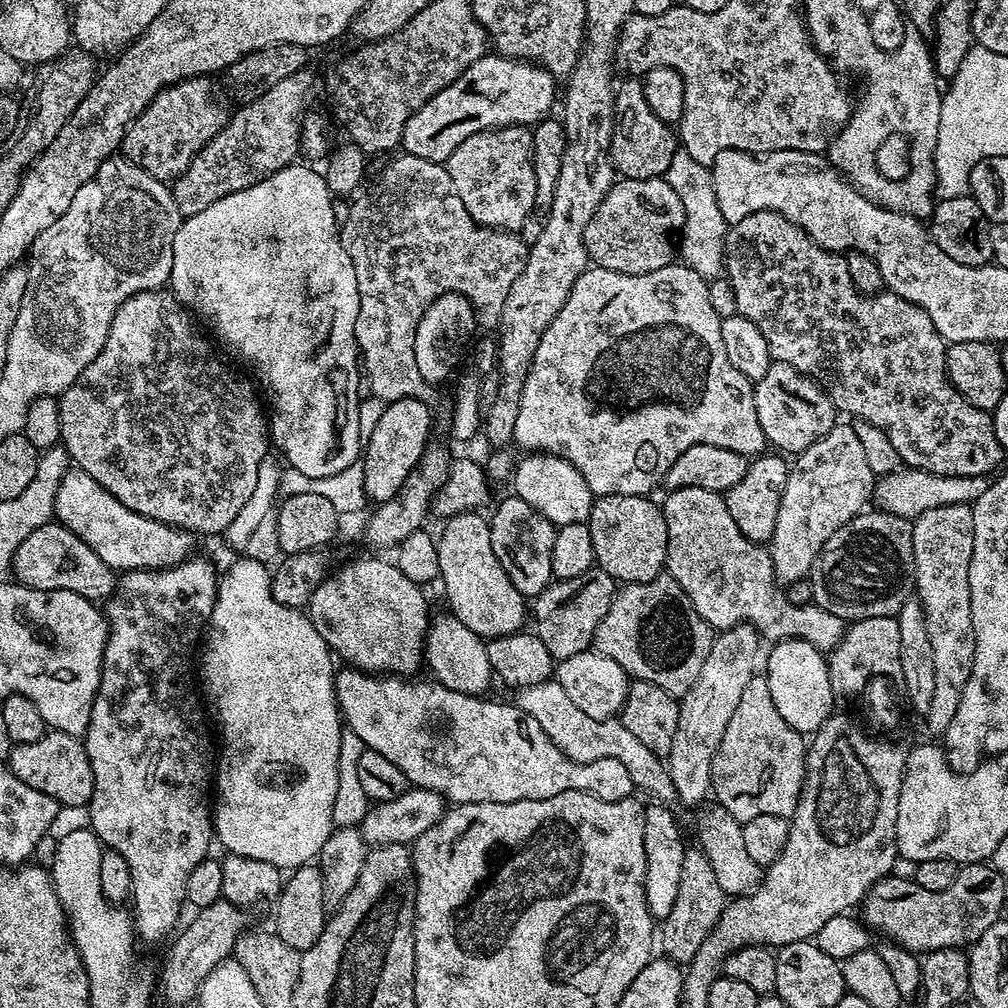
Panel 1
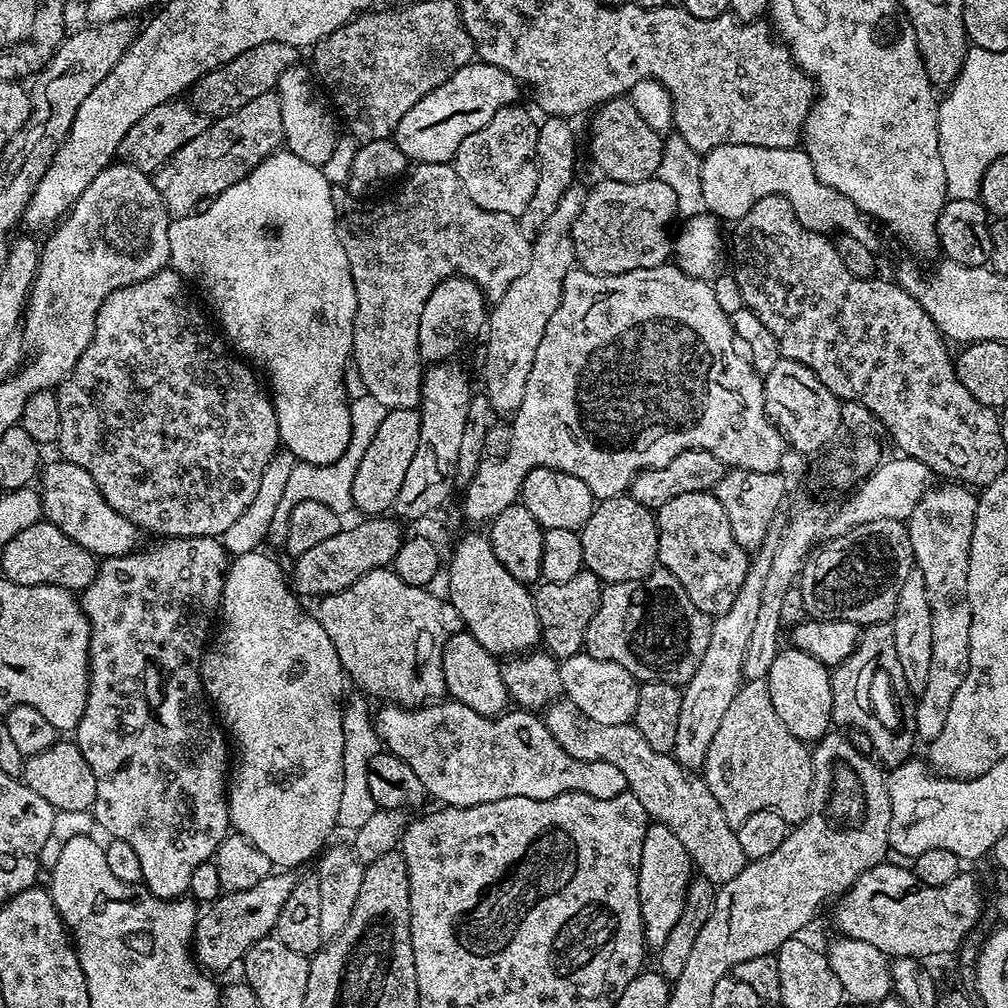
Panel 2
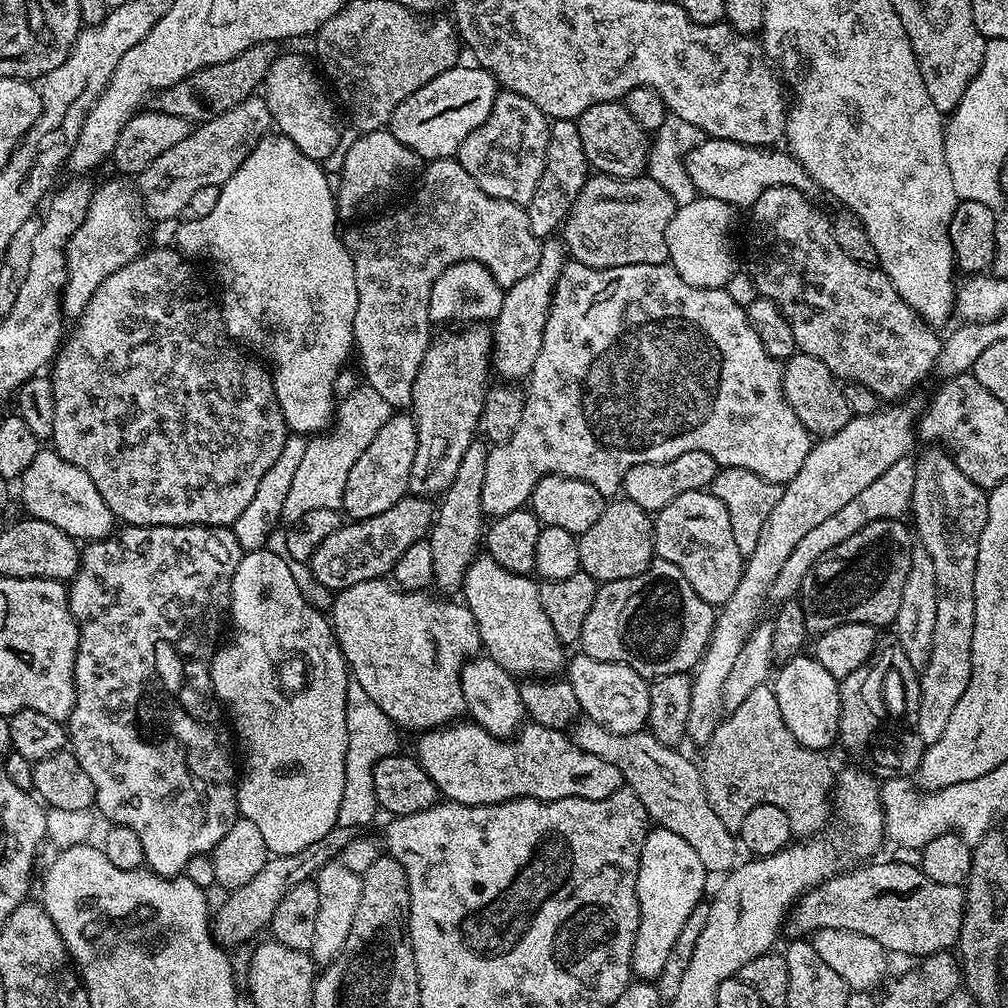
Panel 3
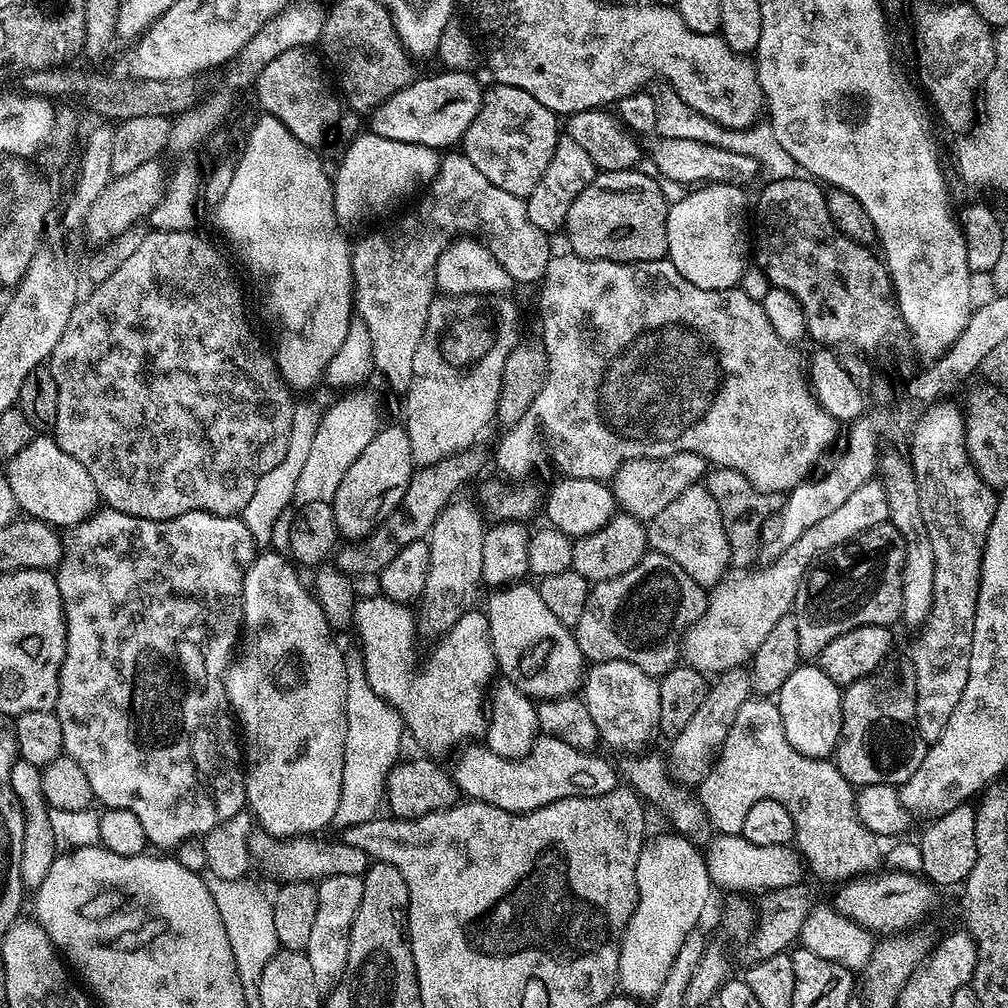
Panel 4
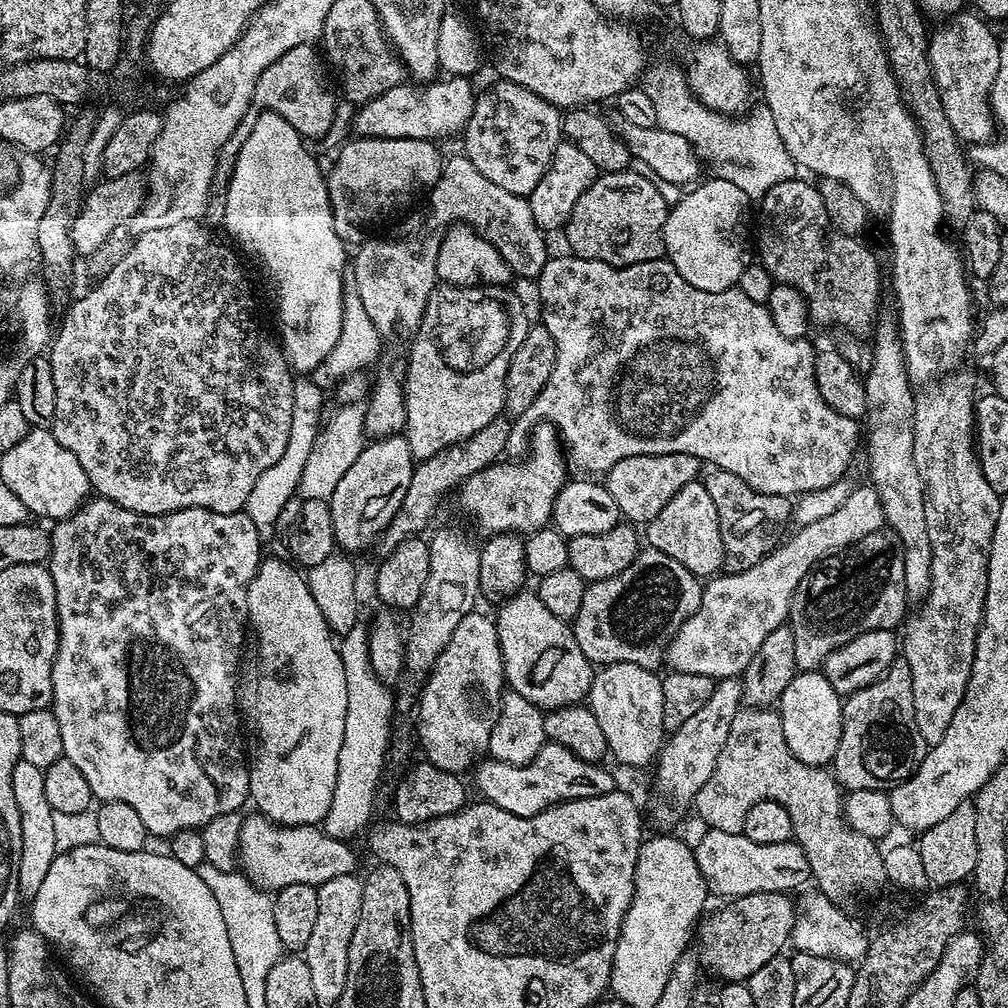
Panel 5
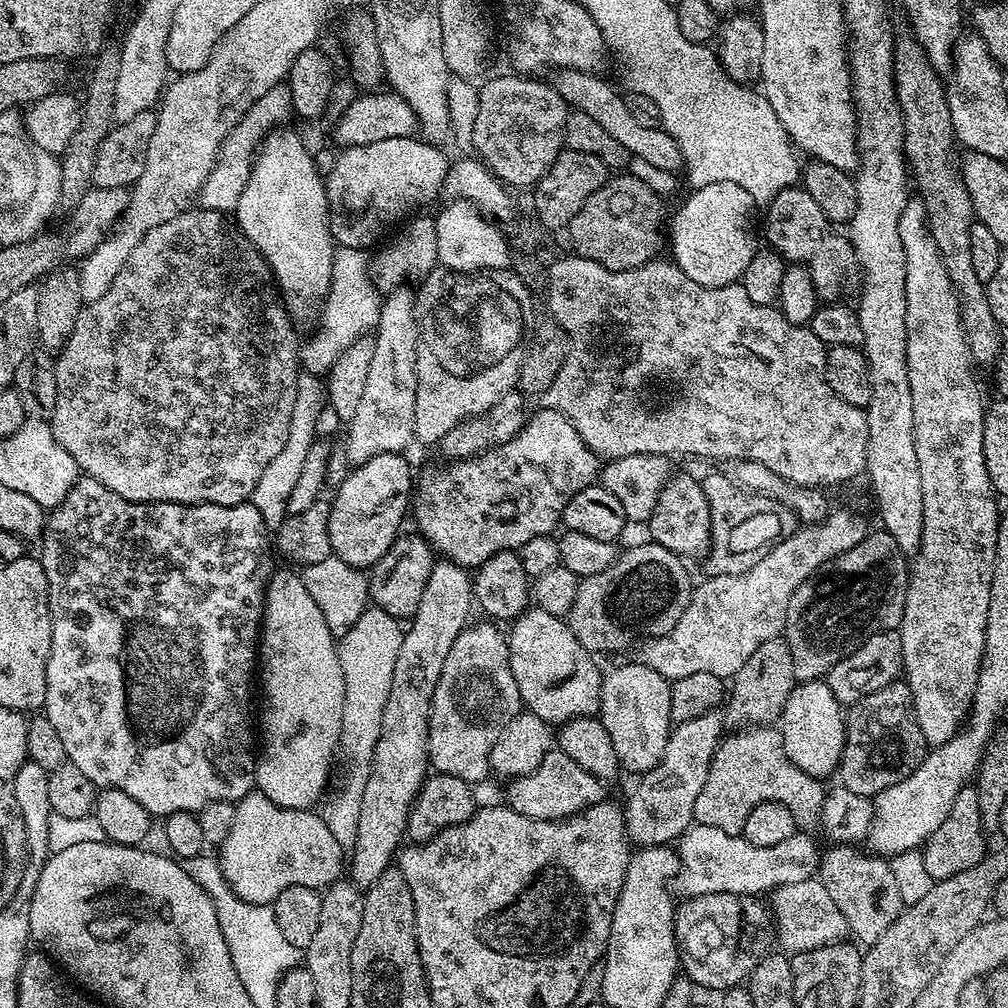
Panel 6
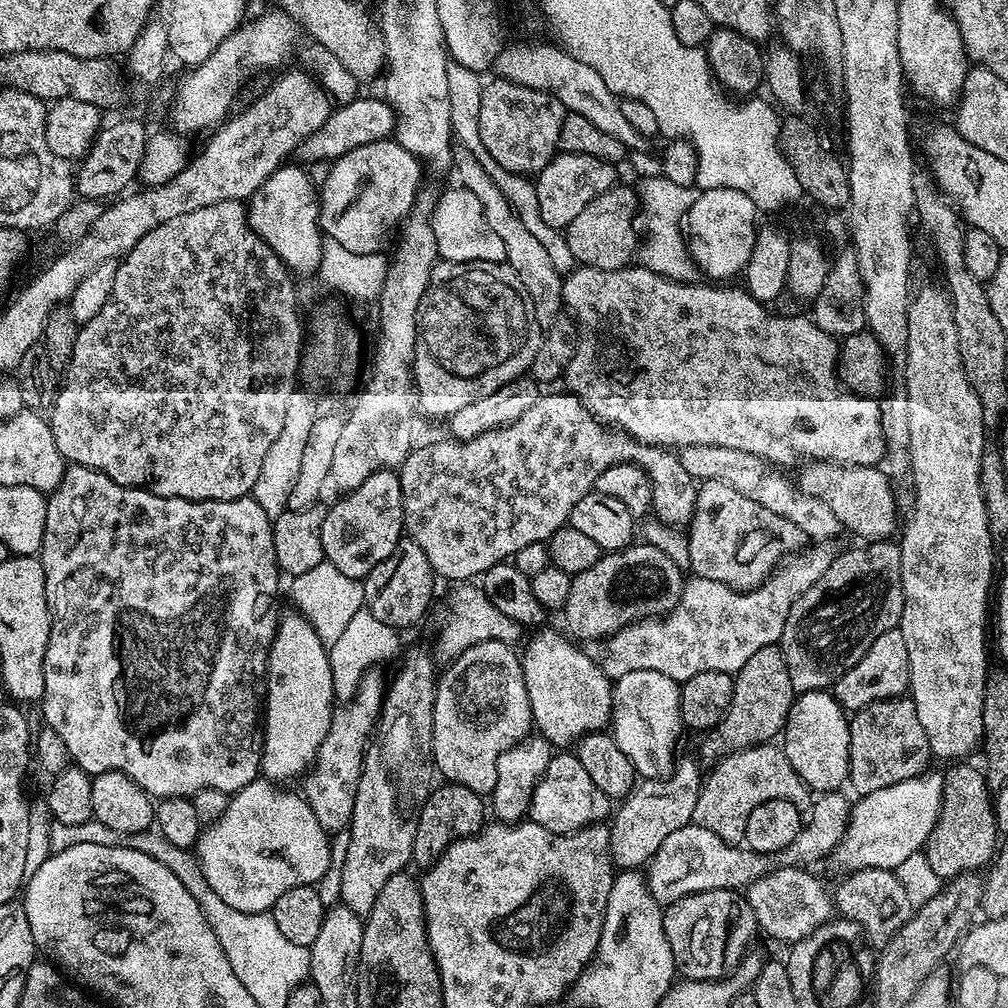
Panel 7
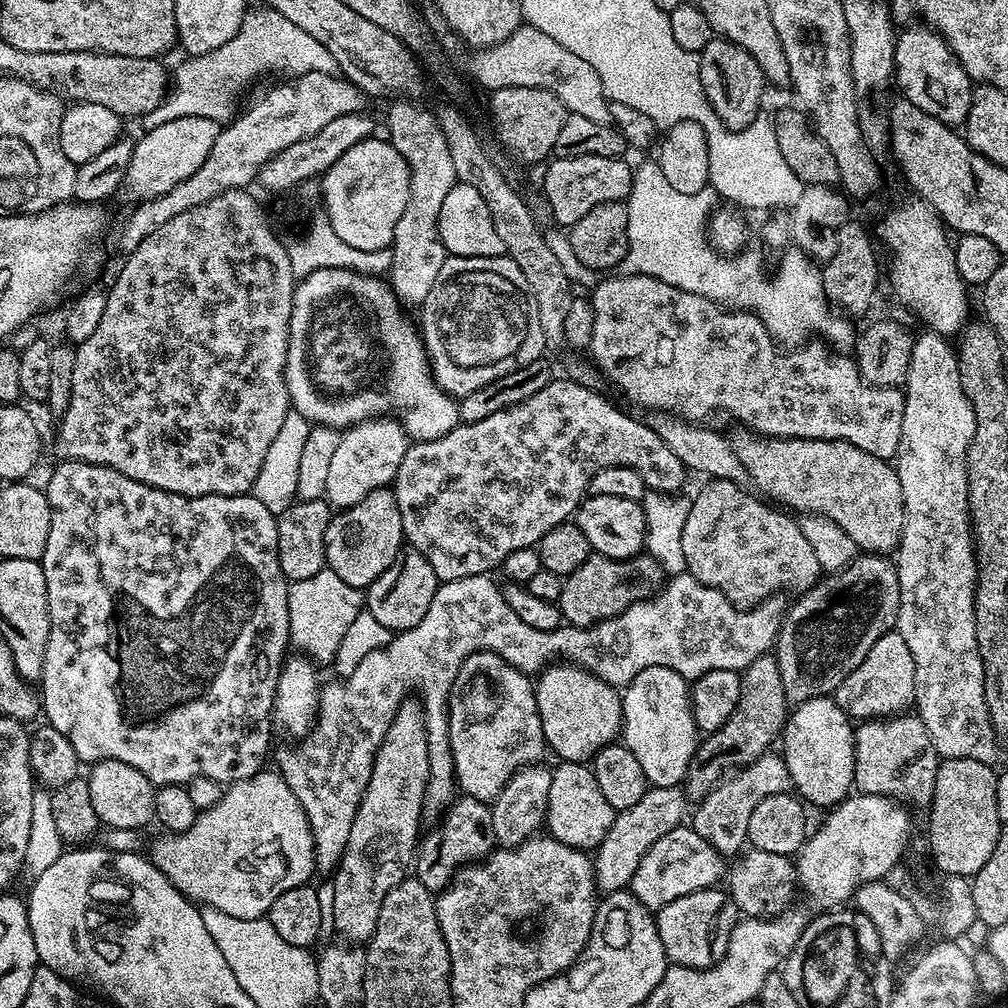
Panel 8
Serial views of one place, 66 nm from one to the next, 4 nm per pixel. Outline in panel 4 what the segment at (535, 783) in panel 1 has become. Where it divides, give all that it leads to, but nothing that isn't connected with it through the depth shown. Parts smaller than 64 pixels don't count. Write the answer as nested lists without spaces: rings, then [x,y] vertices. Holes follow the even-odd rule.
[[[541,735],[529,752],[518,760],[502,758],[486,746],[472,747],[476,746],[465,747],[456,765],[450,768],[457,789],[463,795],[465,792],[468,800],[481,800],[483,804],[498,806],[507,812],[532,812],[562,798],[601,796],[618,787],[614,764],[596,756],[595,751],[583,752],[574,746],[566,746],[566,742],[553,736]]]

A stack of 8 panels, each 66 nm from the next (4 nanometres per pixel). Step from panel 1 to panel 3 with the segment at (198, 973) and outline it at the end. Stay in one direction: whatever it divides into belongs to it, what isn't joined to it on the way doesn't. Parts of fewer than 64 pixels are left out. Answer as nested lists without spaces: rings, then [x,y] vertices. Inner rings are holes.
[[[336,825],[327,831],[318,842],[312,842],[306,846],[305,850],[300,850],[292,855],[269,857],[269,860],[263,864],[261,870],[258,870],[258,874],[250,882],[246,882],[245,886],[233,889],[218,910],[213,911],[210,927],[216,943],[224,948],[231,948],[230,946],[236,948],[244,945],[242,943],[254,937],[263,927],[265,929],[272,921],[278,902],[294,886],[300,885],[306,880],[312,880],[322,866],[333,863],[339,857],[340,852],[351,841],[344,840],[344,836],[340,836],[340,832],[350,832],[352,829],[352,827]]]

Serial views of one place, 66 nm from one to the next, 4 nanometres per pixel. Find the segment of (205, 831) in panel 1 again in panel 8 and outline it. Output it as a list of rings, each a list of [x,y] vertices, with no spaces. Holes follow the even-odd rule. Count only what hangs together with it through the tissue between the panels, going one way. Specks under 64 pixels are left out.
[[[64,460],[60,462],[60,465],[53,470],[48,484],[46,483],[46,491],[48,493],[48,501],[52,507],[52,513],[50,514],[50,538],[46,538],[46,550],[39,559],[40,565],[43,566],[46,574],[46,594],[48,595],[48,613],[50,614],[50,638],[46,642],[44,669],[40,671],[38,681],[39,687],[42,689],[43,719],[48,719],[45,721],[51,728],[58,730],[58,734],[65,736],[70,742],[70,746],[74,746],[77,761],[117,760],[118,762],[126,762],[130,766],[134,766],[134,770],[142,770],[142,774],[146,774],[146,778],[151,780],[153,785],[156,786],[161,784],[187,785],[188,781],[199,776],[214,778],[218,783],[227,786],[238,780],[248,780],[256,772],[261,771],[265,767],[264,759],[267,756],[269,759],[270,749],[273,747],[272,728],[274,732],[274,724],[270,717],[273,715],[276,703],[276,687],[278,686],[280,669],[286,659],[284,651],[290,648],[290,637],[288,634],[290,630],[290,610],[288,609],[289,581],[284,579],[282,566],[278,562],[277,513],[266,510],[266,506],[262,506],[262,502],[258,502],[258,498],[251,494],[242,496],[183,496],[182,494],[174,494],[161,488],[155,488],[149,484],[143,484],[113,468],[107,468],[101,464],[87,464],[81,460]]]

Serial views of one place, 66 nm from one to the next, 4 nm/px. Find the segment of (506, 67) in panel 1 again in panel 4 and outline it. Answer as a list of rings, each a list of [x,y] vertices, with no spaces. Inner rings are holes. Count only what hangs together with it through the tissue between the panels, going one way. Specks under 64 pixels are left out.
[[[440,70],[437,76],[421,75],[370,114],[370,130],[375,136],[394,138],[394,142],[410,142],[437,150],[459,145],[484,101],[485,89],[480,88],[472,75],[471,71],[451,70]]]

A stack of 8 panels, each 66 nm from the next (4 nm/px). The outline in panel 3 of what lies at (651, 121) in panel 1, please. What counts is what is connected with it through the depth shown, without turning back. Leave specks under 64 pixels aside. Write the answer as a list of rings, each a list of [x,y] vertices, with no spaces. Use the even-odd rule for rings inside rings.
[[[611,100],[598,106],[590,106],[582,115],[576,117],[578,134],[582,138],[582,150],[586,150],[589,165],[597,173],[617,176],[619,180],[629,180],[631,176],[641,175],[648,166],[649,133],[645,132],[623,103]]]

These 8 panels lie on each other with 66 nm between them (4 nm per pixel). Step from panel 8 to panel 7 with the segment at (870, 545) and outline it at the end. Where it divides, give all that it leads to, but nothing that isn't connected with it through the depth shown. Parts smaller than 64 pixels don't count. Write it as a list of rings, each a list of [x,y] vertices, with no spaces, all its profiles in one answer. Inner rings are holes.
[[[814,460],[801,468],[804,469],[800,472],[798,487],[814,498],[822,498],[822,502],[834,510],[841,529],[848,531],[849,528],[864,542],[887,540],[892,531],[897,531],[894,484],[883,468],[870,464],[834,464],[830,460]]]

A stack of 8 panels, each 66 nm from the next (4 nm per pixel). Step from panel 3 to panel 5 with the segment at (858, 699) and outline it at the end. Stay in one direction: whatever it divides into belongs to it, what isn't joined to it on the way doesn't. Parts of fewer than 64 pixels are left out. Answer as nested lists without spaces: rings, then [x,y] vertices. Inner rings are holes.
[[[897,658],[883,676],[879,676],[870,686],[852,693],[843,701],[843,705],[842,738],[830,765],[830,771],[840,783],[841,789],[848,792],[888,790],[916,773],[930,745],[922,738],[922,734],[918,734],[918,722],[914,722],[914,686],[908,663]]]

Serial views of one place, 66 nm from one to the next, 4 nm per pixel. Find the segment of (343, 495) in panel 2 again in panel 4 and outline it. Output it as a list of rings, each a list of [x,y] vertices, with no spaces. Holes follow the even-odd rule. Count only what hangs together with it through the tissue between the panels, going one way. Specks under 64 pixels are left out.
[[[360,386],[349,389],[341,395],[344,397],[338,401],[334,400],[324,412],[323,420],[319,423],[317,433],[314,434],[308,461],[301,471],[301,477],[298,478],[293,500],[297,507],[309,505],[310,502],[331,503],[343,475],[354,464],[354,459],[366,450],[366,445],[374,438],[374,434],[379,432],[382,426],[380,398],[368,388]]]

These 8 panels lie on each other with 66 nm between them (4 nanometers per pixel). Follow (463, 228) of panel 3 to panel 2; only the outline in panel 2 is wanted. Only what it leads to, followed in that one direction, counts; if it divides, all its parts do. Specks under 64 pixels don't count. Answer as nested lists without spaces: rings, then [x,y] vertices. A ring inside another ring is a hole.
[[[451,163],[416,164],[403,177],[400,186],[401,188],[397,190],[393,200],[384,200],[381,204],[366,209],[365,212],[356,212],[353,216],[346,217],[345,220],[343,217],[342,223],[339,225],[340,241],[346,250],[346,258],[350,266],[350,274],[354,278],[354,290],[356,291],[356,313],[352,319],[351,359],[354,361],[354,368],[356,364],[356,372],[360,375],[361,382],[364,383],[363,391],[374,395],[389,410],[393,408],[419,409],[420,407],[420,385],[424,383],[424,372],[418,346],[418,322],[422,322],[422,310],[426,306],[426,298],[430,298],[430,294],[434,294],[436,287],[443,280],[449,280],[451,276],[464,276],[468,280],[473,280],[484,291],[484,295],[489,301],[498,301],[502,298],[502,294],[506,294],[506,286],[510,286],[510,282],[514,282],[514,278],[518,278],[518,274],[522,274],[526,270],[526,266],[530,266],[530,254],[532,253],[532,240],[529,233],[524,231],[521,221],[515,216],[507,216],[501,212],[482,210],[482,206],[478,206],[466,194],[456,169]]]

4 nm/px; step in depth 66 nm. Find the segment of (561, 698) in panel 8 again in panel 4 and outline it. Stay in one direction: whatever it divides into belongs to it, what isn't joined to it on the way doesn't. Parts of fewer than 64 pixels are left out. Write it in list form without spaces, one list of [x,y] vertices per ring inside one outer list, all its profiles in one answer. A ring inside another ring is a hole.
[[[528,583],[497,587],[488,600],[488,633],[499,675],[537,701],[573,695],[586,675],[582,650],[573,629],[558,622],[542,602],[539,587]]]

